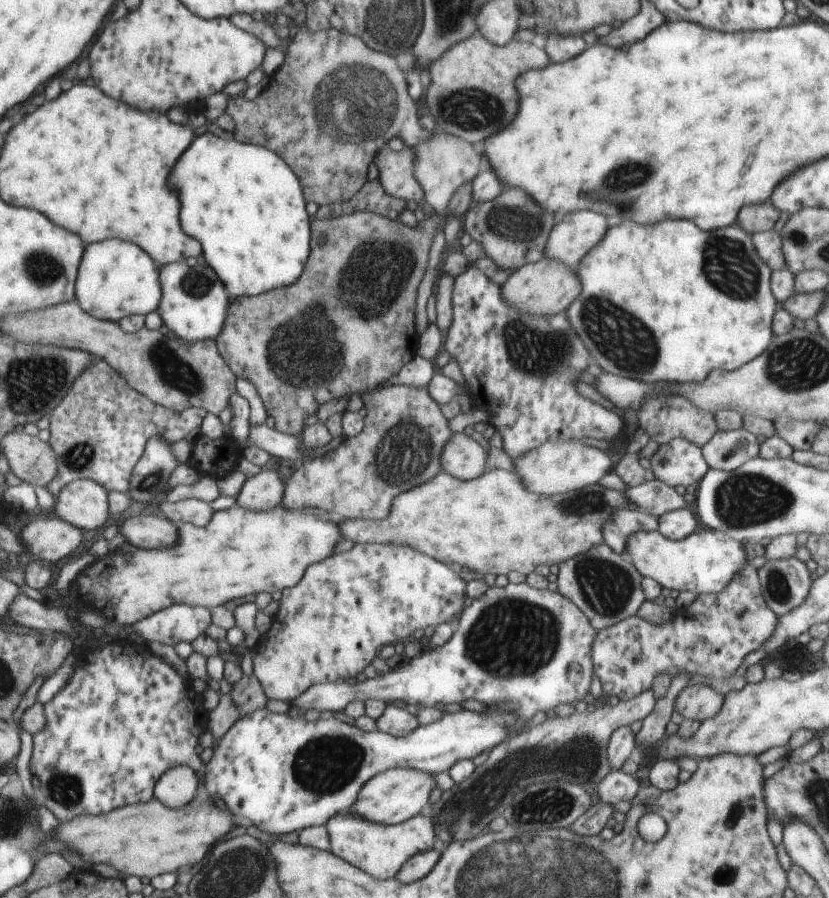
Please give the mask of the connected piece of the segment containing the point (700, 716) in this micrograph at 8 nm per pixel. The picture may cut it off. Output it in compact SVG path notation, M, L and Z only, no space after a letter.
M688 685L678 694L673 711L684 719L703 721L712 718L723 707L723 696L708 685Z

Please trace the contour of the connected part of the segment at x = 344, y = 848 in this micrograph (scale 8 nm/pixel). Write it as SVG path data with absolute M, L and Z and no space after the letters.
M344 811L332 816L325 827L330 843L329 851L356 868L366 871L376 880L394 879L409 858L437 848L438 843L433 818L422 814L395 825L385 825L370 822L358 813Z

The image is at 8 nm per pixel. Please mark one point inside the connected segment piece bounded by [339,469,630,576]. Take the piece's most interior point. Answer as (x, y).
(491, 525)

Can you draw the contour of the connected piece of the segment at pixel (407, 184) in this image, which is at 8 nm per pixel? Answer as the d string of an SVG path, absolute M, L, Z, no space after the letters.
M404 147L396 153L380 149L374 158L378 167L380 184L391 197L423 203L423 190L413 175L413 148Z

